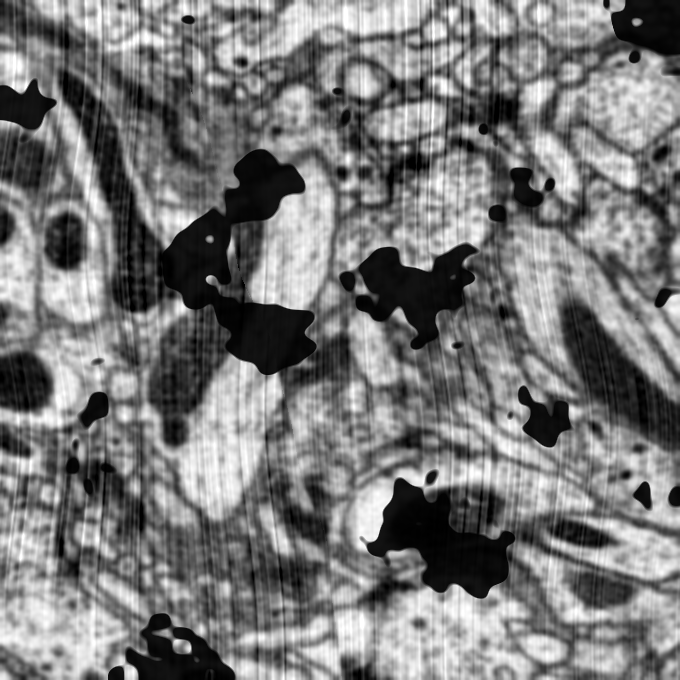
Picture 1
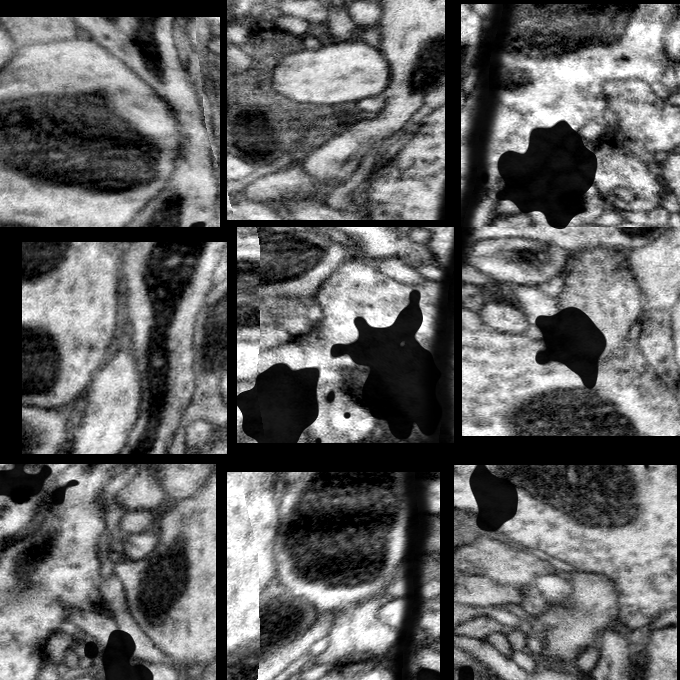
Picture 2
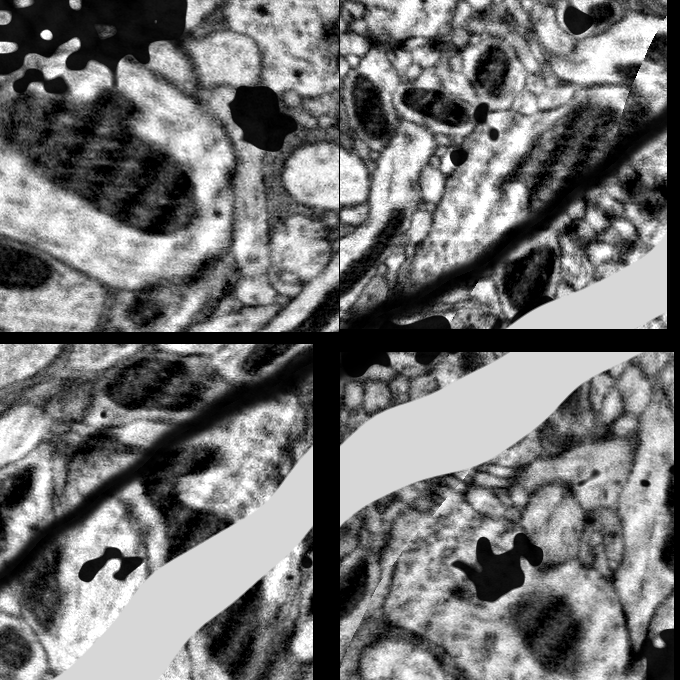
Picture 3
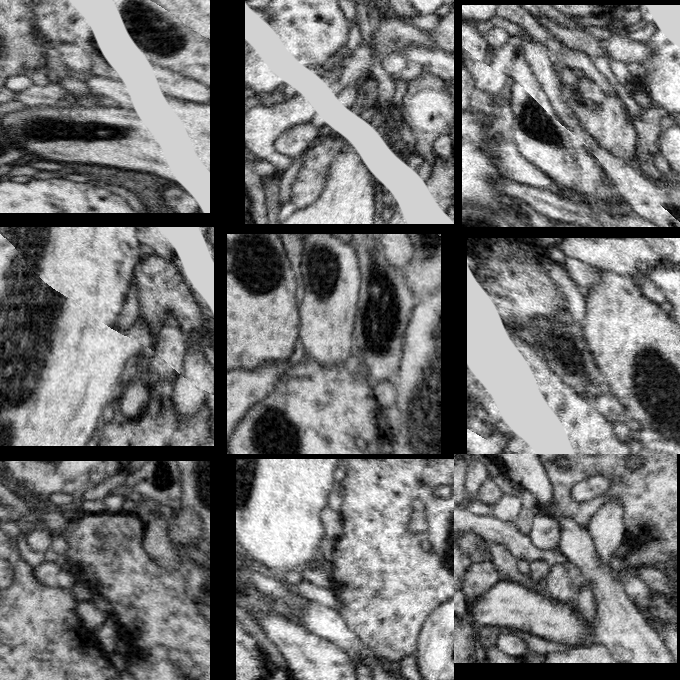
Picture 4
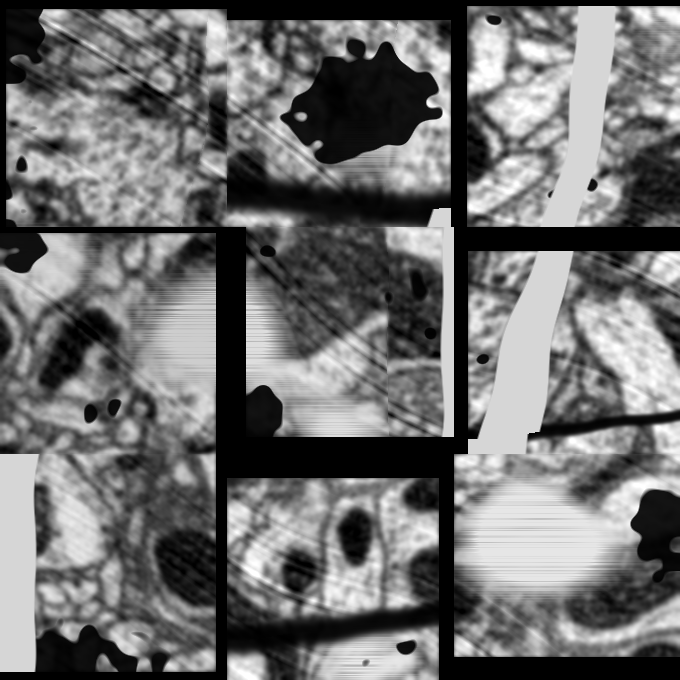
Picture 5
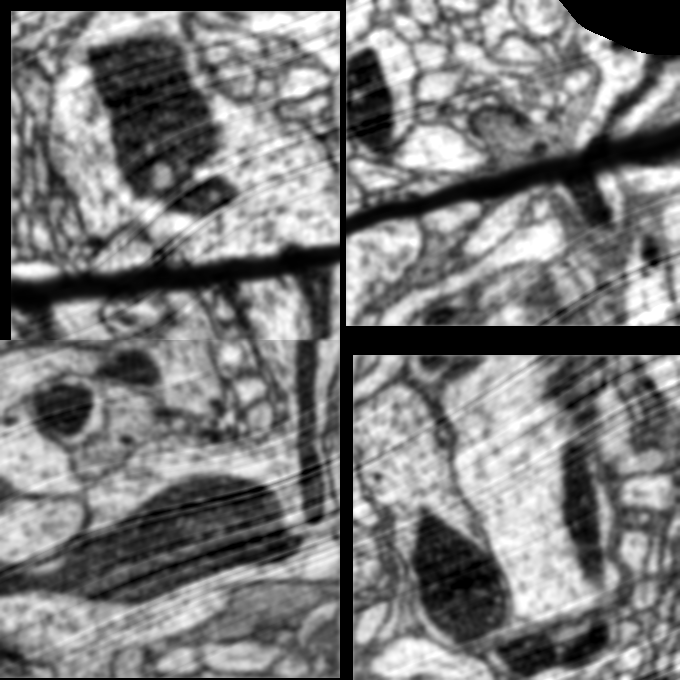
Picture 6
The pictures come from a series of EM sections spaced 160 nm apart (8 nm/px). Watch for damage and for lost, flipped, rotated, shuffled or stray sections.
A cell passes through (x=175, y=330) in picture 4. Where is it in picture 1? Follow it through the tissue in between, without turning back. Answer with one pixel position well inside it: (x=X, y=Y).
(x=367, y=331)

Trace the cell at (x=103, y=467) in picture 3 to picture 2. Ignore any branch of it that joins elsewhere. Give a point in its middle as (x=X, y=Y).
(x=143, y=494)

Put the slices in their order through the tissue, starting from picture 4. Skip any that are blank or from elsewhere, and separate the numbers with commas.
4, 1, 5, 6, 2, 3

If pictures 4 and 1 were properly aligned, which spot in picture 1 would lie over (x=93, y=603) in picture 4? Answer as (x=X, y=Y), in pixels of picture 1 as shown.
(x=79, y=536)

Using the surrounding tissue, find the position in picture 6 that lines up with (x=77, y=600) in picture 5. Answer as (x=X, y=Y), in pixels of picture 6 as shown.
(x=333, y=610)

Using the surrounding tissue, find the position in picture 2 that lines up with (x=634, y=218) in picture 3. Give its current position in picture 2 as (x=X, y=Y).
(x=679, y=129)

